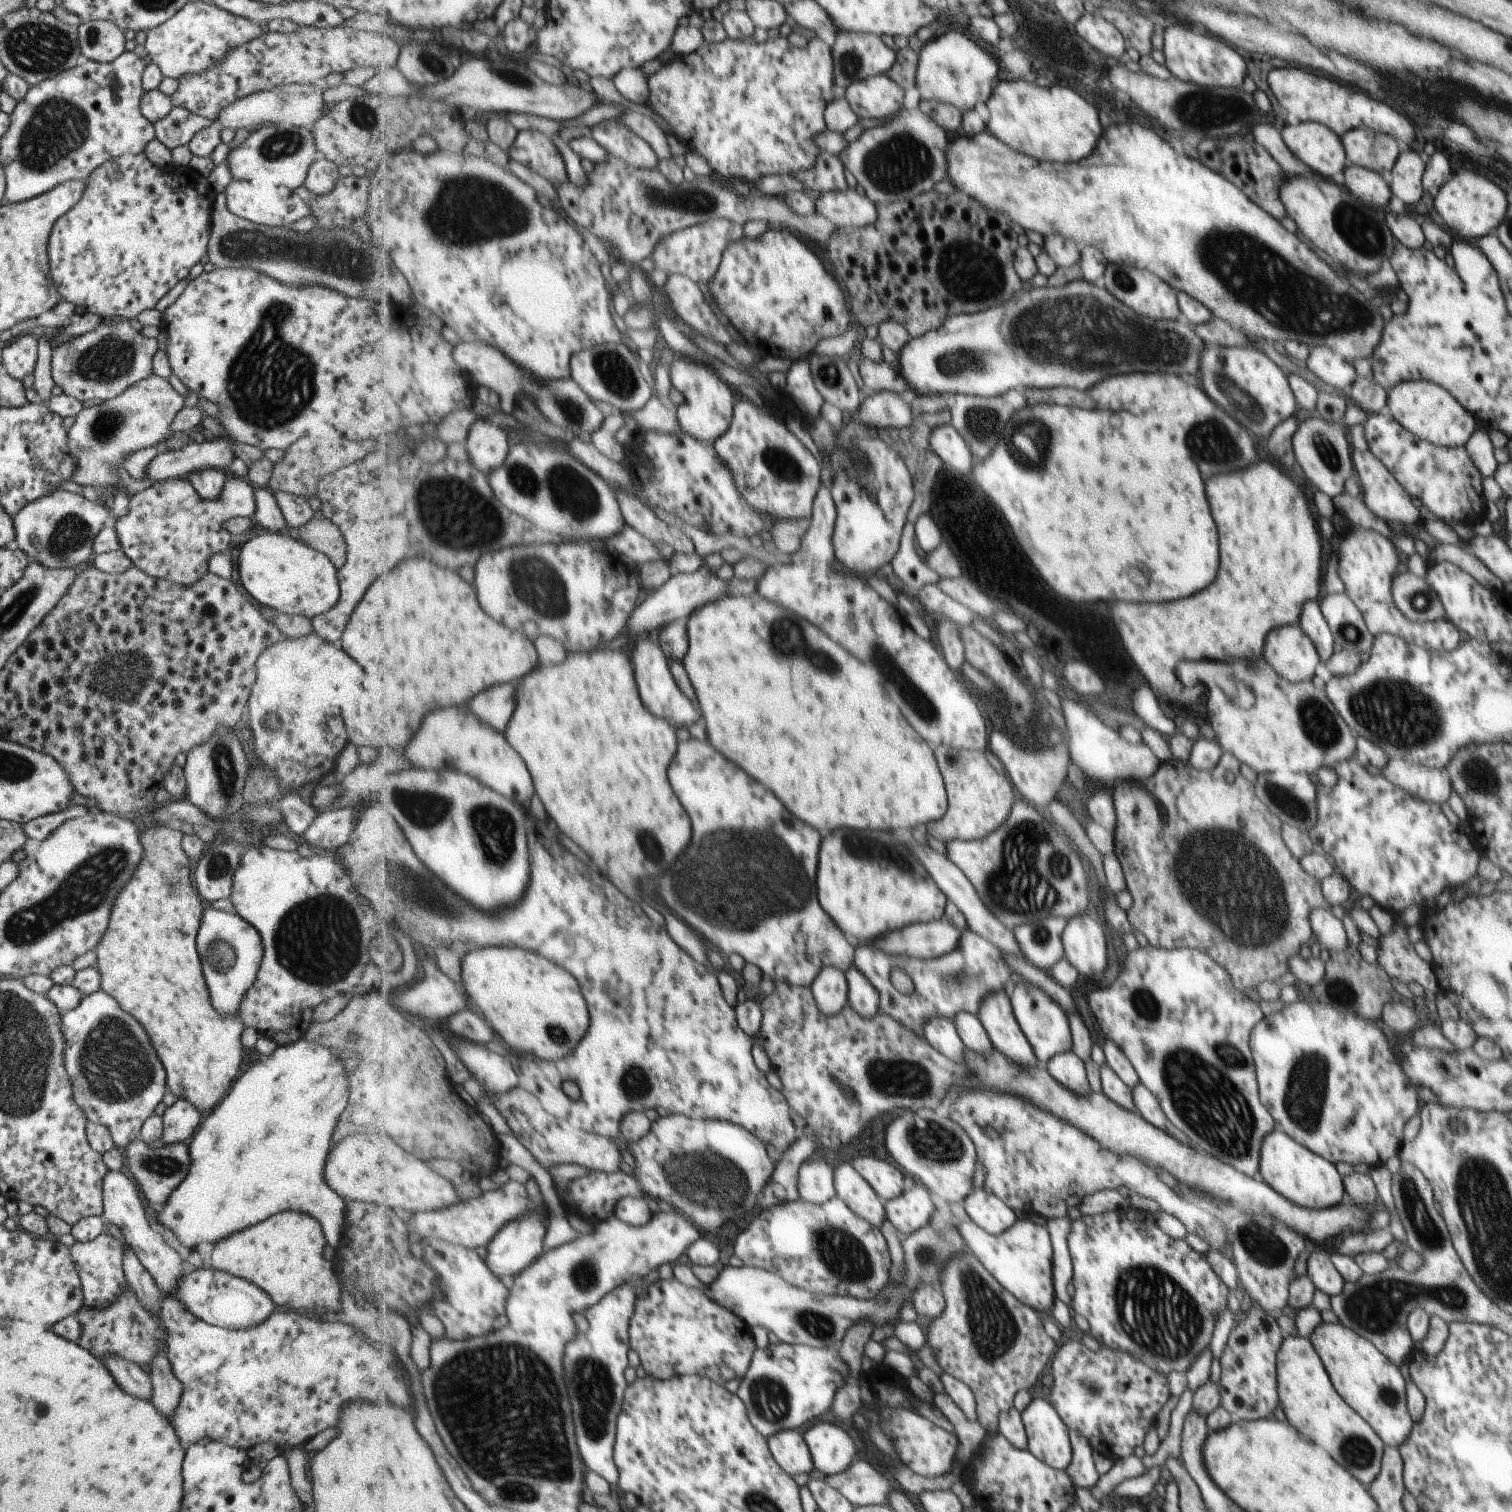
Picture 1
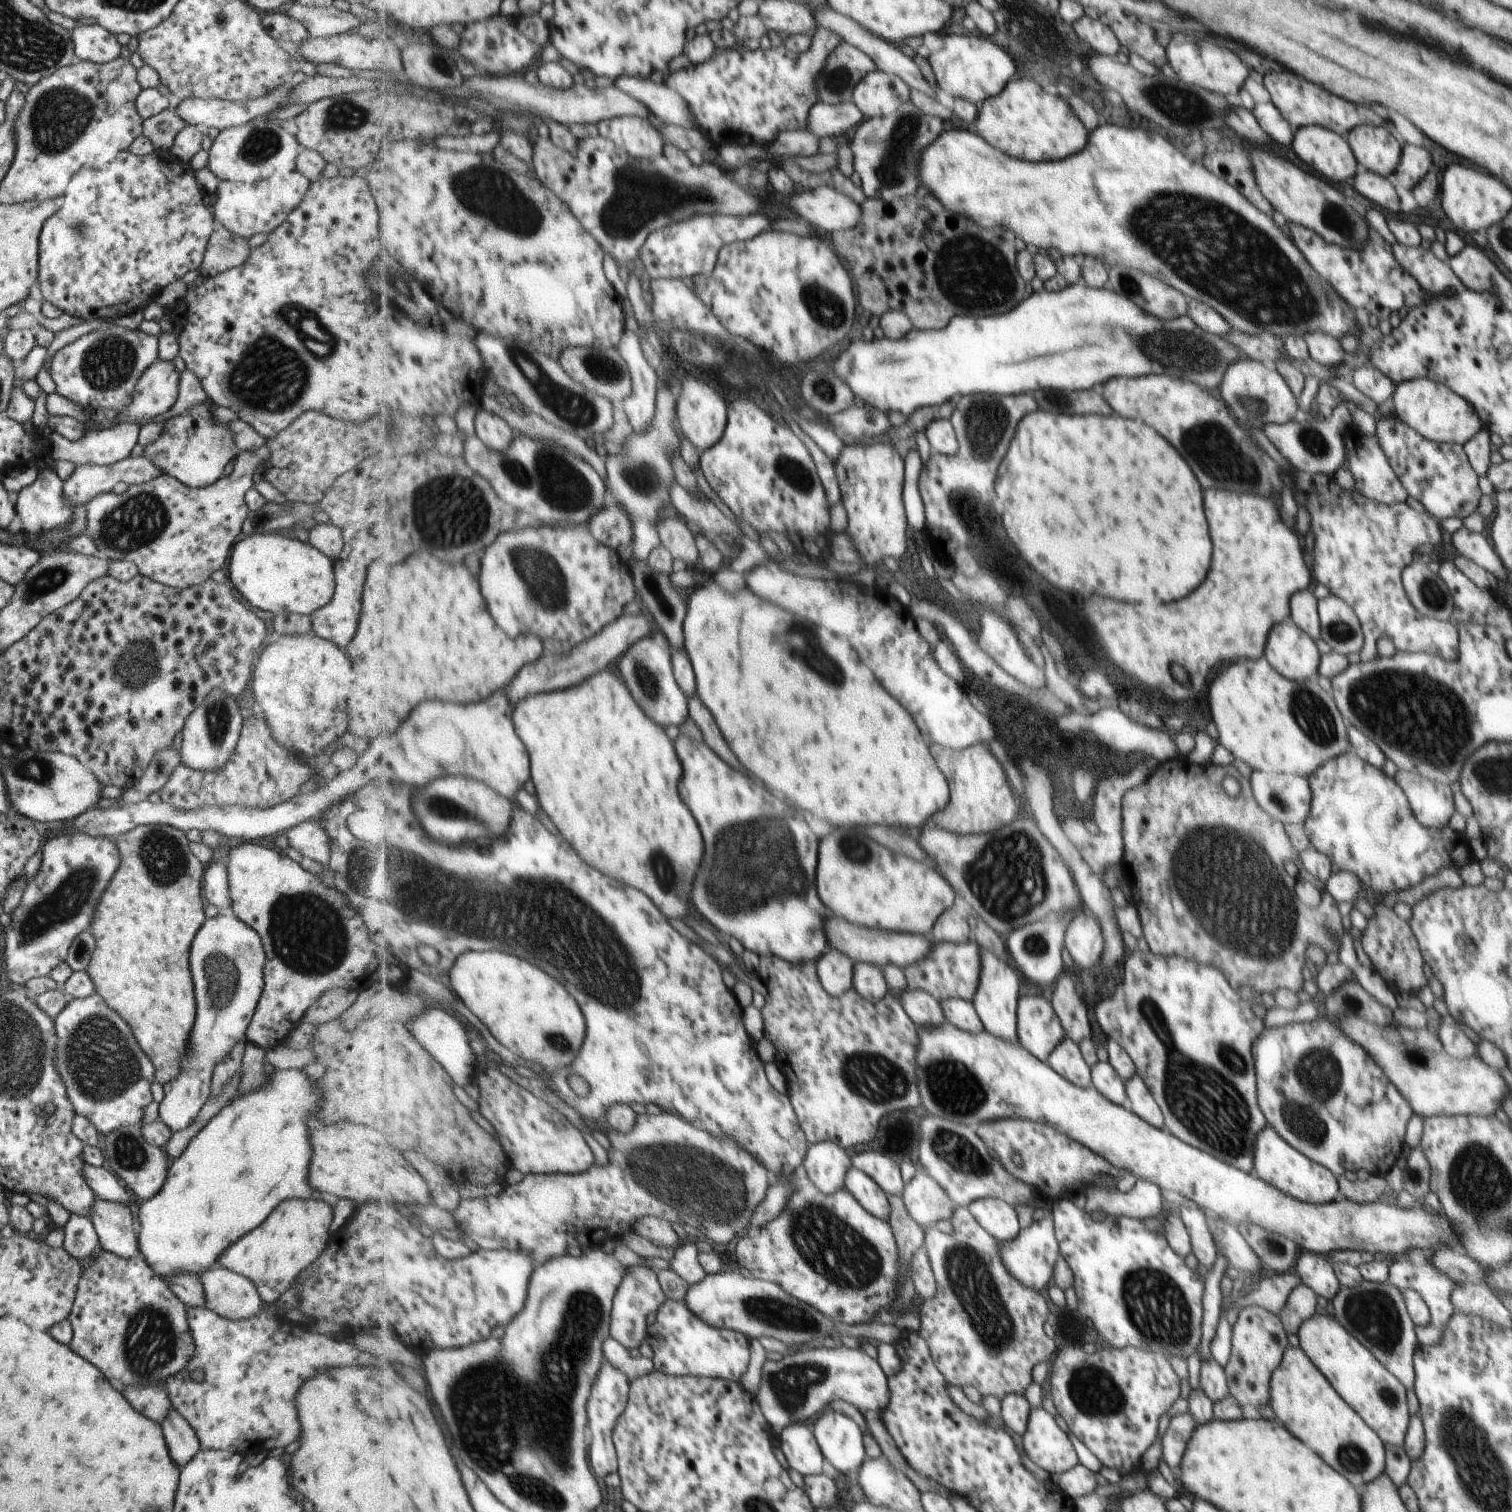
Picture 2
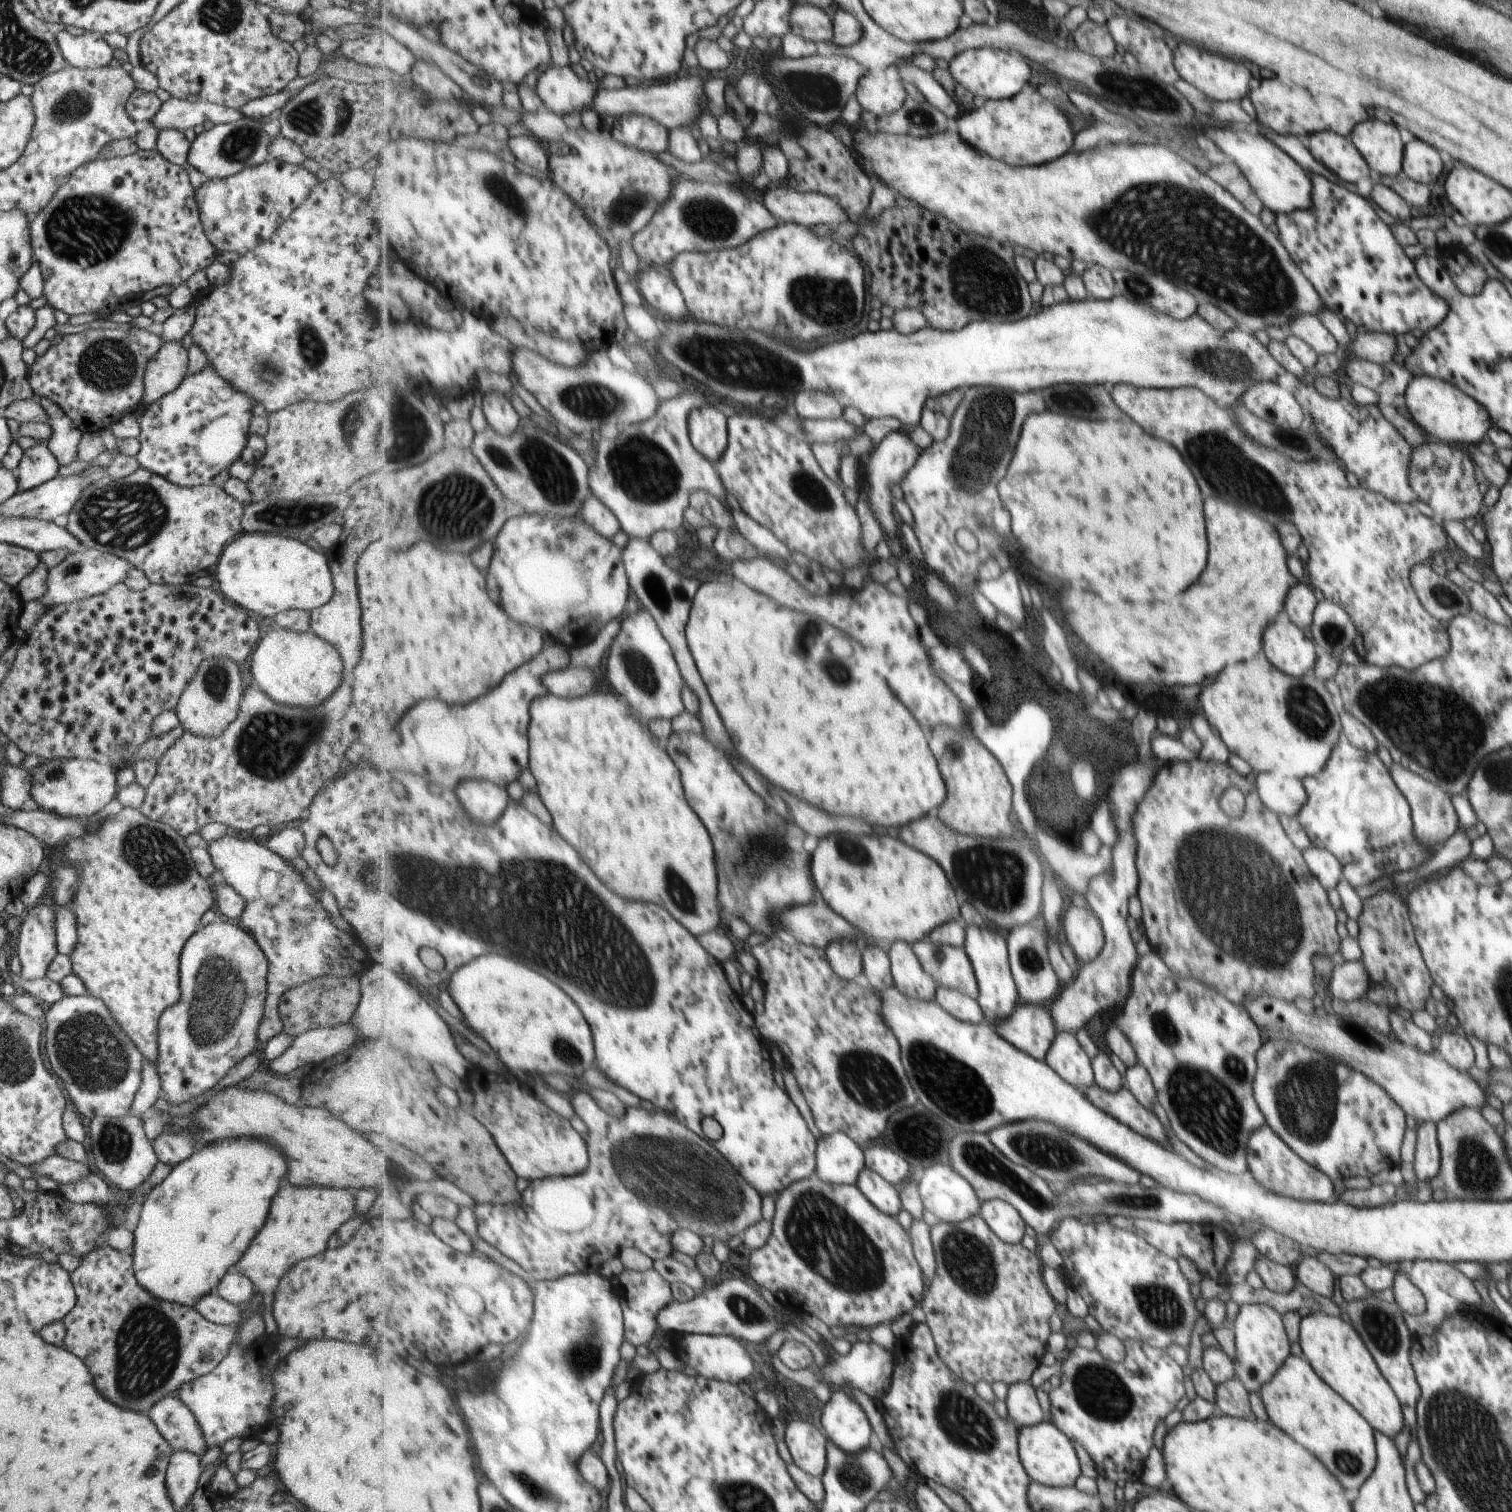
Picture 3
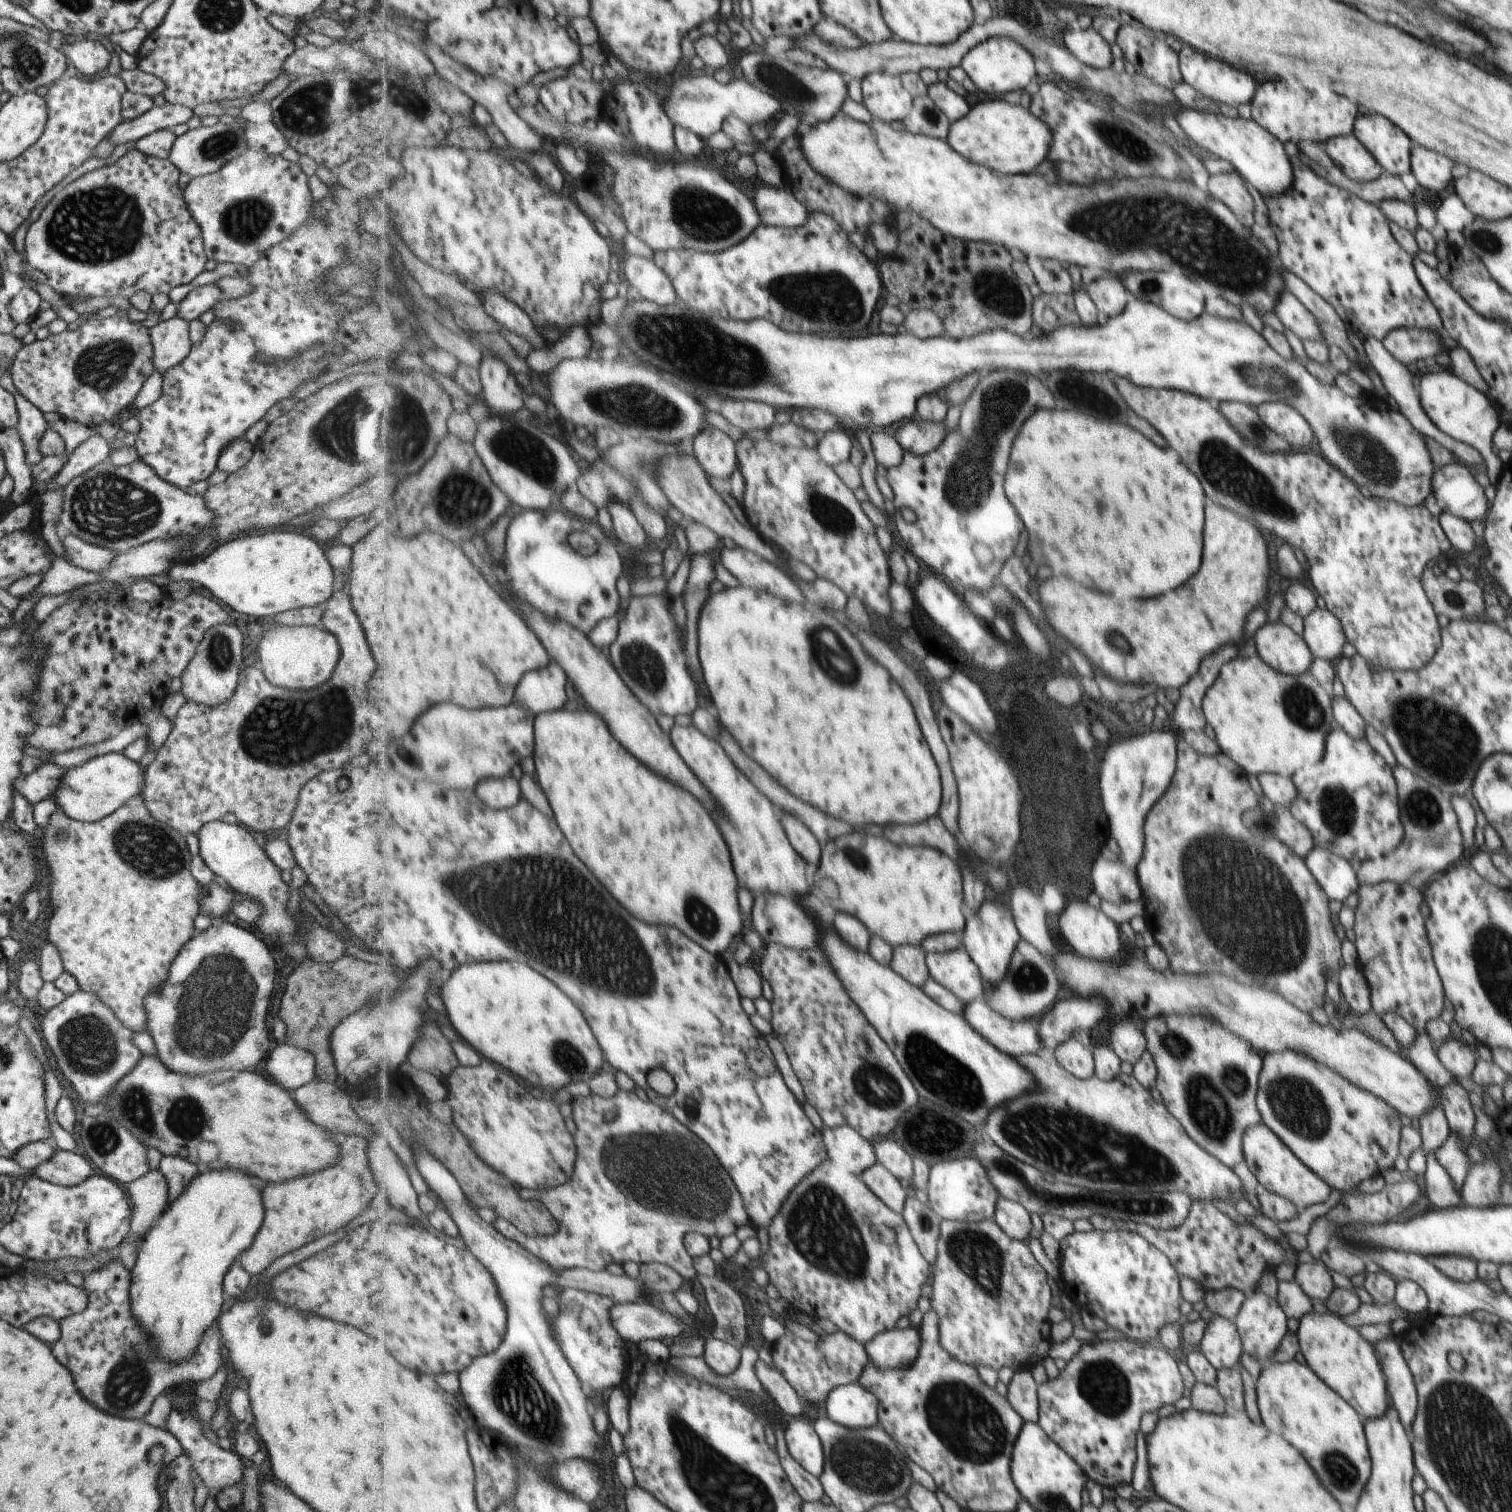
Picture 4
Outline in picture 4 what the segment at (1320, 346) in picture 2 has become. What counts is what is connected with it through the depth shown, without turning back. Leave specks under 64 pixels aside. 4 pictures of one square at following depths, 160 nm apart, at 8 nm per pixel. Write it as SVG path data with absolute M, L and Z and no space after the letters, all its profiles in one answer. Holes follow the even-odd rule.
M1288 291L1278 294L1272 310L1282 326L1291 330L1303 342L1311 339L1321 339L1317 323L1313 315L1297 301Z

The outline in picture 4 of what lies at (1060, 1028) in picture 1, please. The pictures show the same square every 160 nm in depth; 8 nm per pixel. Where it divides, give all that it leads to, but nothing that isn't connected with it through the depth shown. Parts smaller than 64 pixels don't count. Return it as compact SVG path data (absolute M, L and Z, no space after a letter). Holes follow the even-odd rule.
M985 998L966 1003L963 1016L980 1035L1008 1055L1037 1054L1042 1049L1035 1022L1013 1022L995 1012Z

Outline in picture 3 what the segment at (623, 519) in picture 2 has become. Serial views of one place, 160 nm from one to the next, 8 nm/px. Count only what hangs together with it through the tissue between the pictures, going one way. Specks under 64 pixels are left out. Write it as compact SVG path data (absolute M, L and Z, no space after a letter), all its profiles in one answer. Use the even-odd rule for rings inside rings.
M593 495L585 498L585 502L581 506L581 516L585 518L584 522L586 524L589 524L607 539L622 530L621 522L619 522L615 512L611 512L597 496Z

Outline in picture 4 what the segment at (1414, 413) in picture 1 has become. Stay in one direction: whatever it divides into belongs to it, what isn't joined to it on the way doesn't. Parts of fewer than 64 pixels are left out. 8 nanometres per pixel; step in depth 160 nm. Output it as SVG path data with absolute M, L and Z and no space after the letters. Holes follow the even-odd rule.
M1443 367L1432 369L1431 372L1424 374L1418 383L1419 402L1431 422L1447 436L1474 448L1483 458L1482 469L1490 480L1489 484L1495 486L1502 462L1493 454L1493 436L1496 432L1495 428L1499 426L1499 418L1491 402L1483 394L1479 394L1475 388L1471 388L1469 384L1465 384L1463 380L1459 380Z

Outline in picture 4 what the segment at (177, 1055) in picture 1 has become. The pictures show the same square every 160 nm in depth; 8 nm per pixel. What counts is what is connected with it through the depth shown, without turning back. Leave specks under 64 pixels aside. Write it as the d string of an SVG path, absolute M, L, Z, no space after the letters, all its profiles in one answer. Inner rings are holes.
M138 800L127 802L111 814L90 823L69 818L61 809L57 808L49 815L46 825L38 830L35 843L42 849L49 873L51 915L47 920L45 942L51 943L59 951L62 967L76 980L76 983L80 986L79 990L99 997L100 1001L113 1011L119 1022L122 1022L123 1026L126 1026L131 1032L145 1031L144 996L155 989L158 990L158 986L166 979L171 961L195 933L193 920L198 914L198 902L196 900L200 899L200 886L190 873L189 866L192 856L187 851L184 837L178 830L156 821L142 800Z

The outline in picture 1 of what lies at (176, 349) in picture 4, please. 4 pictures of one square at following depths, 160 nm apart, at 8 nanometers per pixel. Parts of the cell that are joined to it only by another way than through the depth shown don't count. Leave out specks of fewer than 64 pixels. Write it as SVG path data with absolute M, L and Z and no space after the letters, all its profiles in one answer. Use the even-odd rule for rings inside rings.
M152 372L128 386L121 394L103 401L98 406L82 408L66 431L68 452L76 460L76 471L70 481L79 486L105 486L115 482L120 462L133 451L154 446L167 438L169 424L182 407L183 398L169 385L167 379Z

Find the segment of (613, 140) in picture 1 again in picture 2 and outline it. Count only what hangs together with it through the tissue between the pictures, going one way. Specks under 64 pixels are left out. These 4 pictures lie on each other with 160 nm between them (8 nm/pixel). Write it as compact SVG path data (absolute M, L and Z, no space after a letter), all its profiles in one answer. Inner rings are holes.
M625 116L608 121L601 122L599 130L603 138L615 140L615 147L619 145L627 154L645 160L657 160L664 156L663 136L649 120Z

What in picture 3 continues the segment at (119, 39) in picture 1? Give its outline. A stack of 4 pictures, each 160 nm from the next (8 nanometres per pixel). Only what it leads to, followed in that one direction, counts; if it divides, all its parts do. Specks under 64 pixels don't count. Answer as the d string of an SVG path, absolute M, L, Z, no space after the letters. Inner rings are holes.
M62 31L54 36L66 66L91 69L106 66L113 58L113 50L98 34L86 31L82 35L72 36Z

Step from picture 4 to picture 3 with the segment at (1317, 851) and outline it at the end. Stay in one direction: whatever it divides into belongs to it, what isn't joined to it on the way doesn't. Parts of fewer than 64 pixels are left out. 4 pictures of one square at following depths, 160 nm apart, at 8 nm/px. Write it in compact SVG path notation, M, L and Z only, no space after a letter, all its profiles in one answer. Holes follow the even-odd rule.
M1311 846L1311 849L1302 851L1302 858L1310 874L1325 891L1335 889L1340 880L1339 876L1342 876L1342 866L1333 854Z

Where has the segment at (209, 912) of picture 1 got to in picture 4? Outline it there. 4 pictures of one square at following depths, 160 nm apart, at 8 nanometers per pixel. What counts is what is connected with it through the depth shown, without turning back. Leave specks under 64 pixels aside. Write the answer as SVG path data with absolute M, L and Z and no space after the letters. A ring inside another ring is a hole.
M230 918L195 932L171 961L158 990L147 993L143 999L146 1030L153 1039L159 1060L176 1073L260 1069L269 1051L265 1010L273 992L275 964L263 941Z

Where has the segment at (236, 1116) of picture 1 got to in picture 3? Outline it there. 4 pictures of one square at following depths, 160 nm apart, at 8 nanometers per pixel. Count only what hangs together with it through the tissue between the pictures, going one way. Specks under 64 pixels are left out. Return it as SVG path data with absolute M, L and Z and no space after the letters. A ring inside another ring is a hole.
M249 1138L209 1144L197 1152L194 1149L189 1158L171 1166L169 1174L147 1192L132 1233L131 1259L137 1284L157 1300L195 1306L259 1232L283 1176L283 1156Z

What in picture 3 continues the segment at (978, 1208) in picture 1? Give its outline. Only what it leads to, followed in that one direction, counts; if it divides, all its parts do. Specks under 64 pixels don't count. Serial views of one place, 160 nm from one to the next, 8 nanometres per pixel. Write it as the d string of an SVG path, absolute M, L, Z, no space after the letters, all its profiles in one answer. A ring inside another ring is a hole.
M1002 1199L983 1201L979 1216L1004 1242L1020 1244L1021 1240L1025 1238L1027 1224L1017 1208L1014 1208L1009 1202Z

